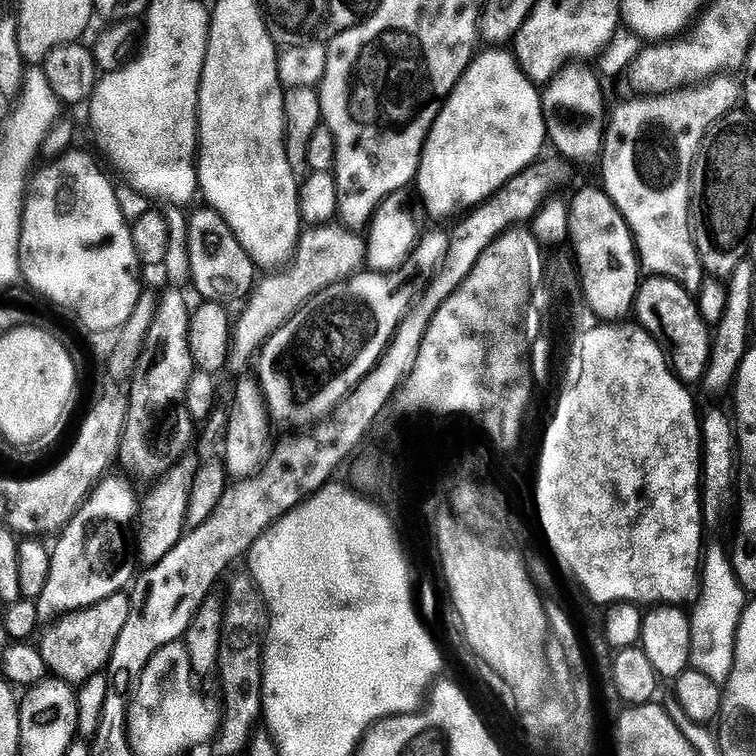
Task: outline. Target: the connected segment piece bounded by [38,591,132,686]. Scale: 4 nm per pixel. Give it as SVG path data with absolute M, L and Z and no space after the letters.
M127 591L114 594L102 602L89 608L81 608L78 612L64 614L57 624L52 624L39 637L38 649L45 660L47 671L55 679L79 686L94 674L107 669L112 661L114 646L118 642L118 634L122 634L122 626L126 624L132 613L132 601Z

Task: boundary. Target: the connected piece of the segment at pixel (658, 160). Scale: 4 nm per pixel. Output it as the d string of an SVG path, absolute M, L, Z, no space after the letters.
M718 74L701 81L699 83L701 84L700 86L698 86L699 84L696 84L683 87L686 88L684 90L682 90L683 88L668 90L668 93L660 94L658 96L626 100L620 103L613 112L611 109L605 127L604 151L600 159L600 166L602 166L602 187L604 191L608 193L608 197L614 202L616 209L618 209L622 214L624 221L628 223L628 228L632 232L632 238L636 242L636 254L640 258L643 271L654 276L665 276L671 280L676 280L686 289L687 292L693 294L699 293L700 288L704 285L706 273L704 273L704 264L700 261L700 252L696 249L696 240L692 237L692 220L690 218L690 180L692 176L694 178L697 152L700 149L705 135L708 133L710 126L724 117L726 113L733 111L739 103L742 92L739 83L737 81L735 83L731 78L733 77L728 74Z

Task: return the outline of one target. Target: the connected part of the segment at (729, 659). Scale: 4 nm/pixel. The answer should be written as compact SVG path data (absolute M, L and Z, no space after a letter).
M709 543L702 557L702 581L698 599L691 609L692 637L690 638L691 667L697 668L710 682L725 685L734 670L736 635L740 629L740 619L744 617L746 590L736 577L729 553L724 553L718 545Z

